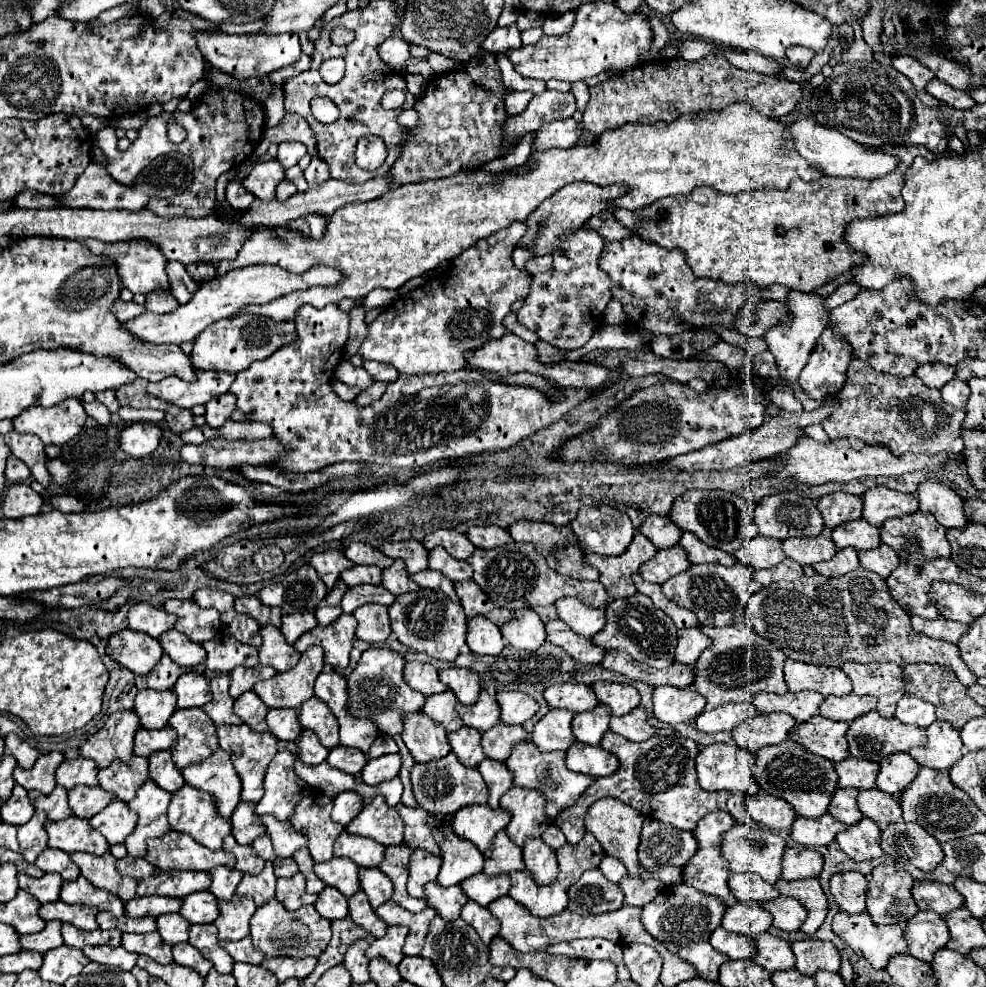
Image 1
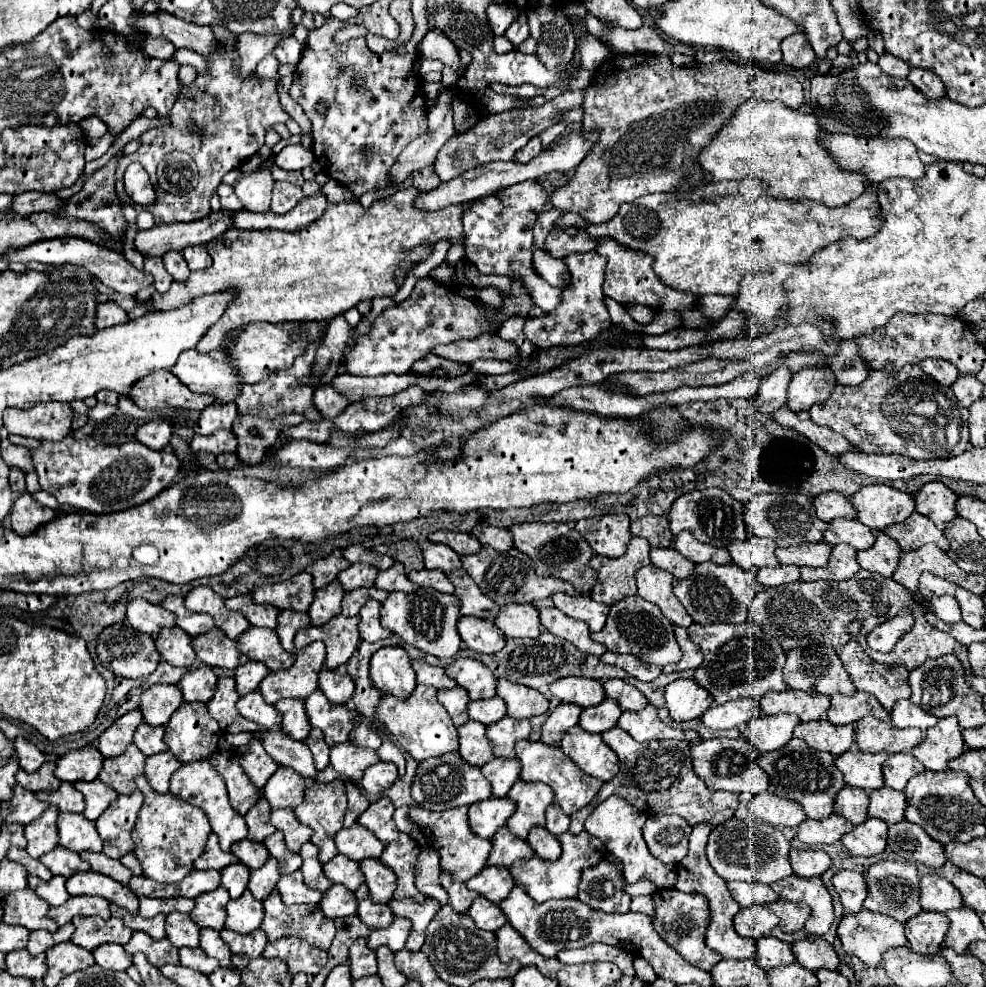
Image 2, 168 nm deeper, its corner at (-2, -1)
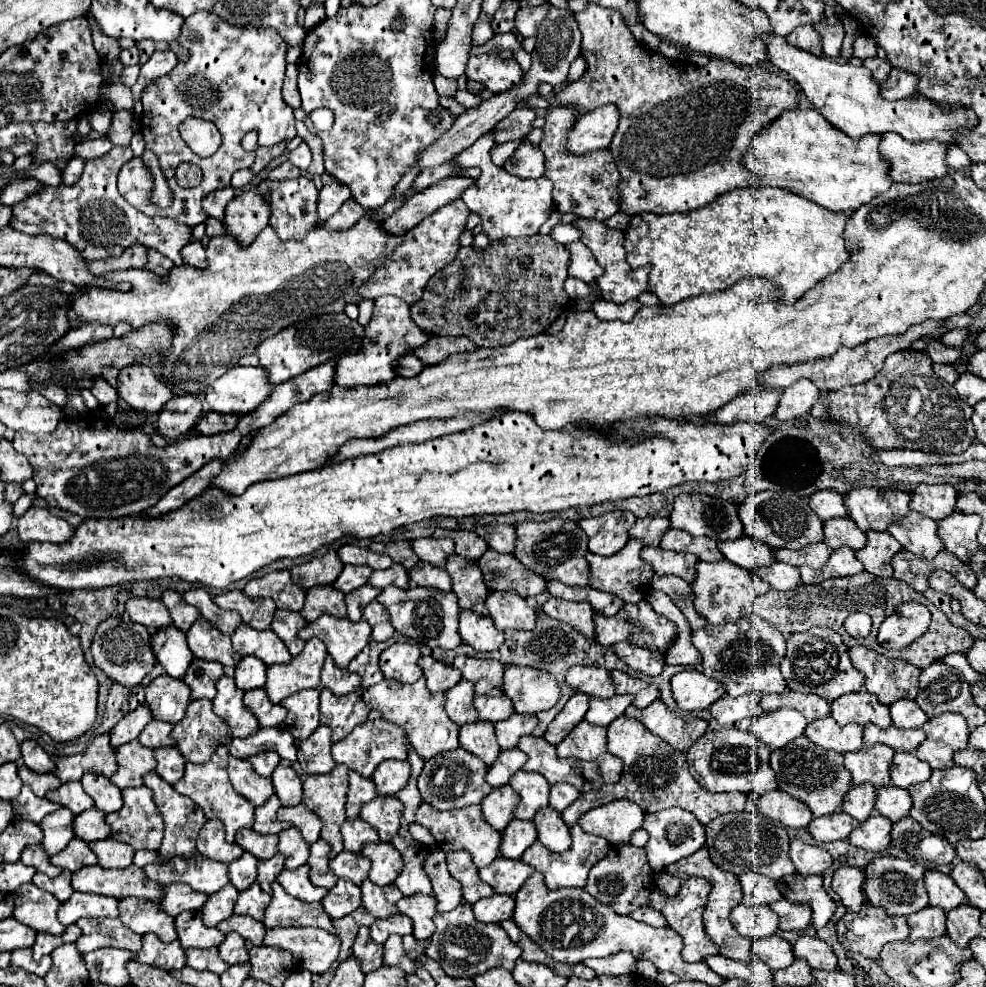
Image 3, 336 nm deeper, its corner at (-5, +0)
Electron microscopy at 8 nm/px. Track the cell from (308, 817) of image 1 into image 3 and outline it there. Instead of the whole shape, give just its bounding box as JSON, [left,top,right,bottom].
[303,764,347,858]

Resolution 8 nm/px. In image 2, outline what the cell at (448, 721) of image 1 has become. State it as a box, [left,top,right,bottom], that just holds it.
[438,687,468,727]

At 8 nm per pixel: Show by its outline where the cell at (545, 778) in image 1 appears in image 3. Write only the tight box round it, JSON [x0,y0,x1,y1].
[519,734,603,792]

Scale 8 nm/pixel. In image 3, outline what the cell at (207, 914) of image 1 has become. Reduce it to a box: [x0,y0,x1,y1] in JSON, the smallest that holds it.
[201,884,237,926]

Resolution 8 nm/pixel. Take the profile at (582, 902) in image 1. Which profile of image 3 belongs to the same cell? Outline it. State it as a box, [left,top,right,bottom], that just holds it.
[585,844,653,914]

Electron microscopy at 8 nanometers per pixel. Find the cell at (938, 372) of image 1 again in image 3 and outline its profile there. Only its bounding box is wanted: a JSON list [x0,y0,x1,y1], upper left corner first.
[933,364,959,384]

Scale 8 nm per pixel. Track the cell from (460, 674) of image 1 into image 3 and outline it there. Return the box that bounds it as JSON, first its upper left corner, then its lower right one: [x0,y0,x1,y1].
[453,656,503,696]

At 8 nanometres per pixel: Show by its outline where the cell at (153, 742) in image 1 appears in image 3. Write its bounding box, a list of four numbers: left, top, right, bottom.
[139,720,173,748]

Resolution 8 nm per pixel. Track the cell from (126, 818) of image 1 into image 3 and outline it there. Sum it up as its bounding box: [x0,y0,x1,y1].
[107,786,163,850]

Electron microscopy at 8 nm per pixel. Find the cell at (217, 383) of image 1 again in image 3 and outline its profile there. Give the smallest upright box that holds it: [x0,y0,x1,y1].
[117,364,175,414]

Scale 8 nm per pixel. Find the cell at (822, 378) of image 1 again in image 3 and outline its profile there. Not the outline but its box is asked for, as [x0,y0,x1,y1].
[773,380,821,422]

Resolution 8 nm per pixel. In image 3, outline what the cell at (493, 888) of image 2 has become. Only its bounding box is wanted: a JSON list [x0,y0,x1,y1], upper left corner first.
[479,856,535,896]

